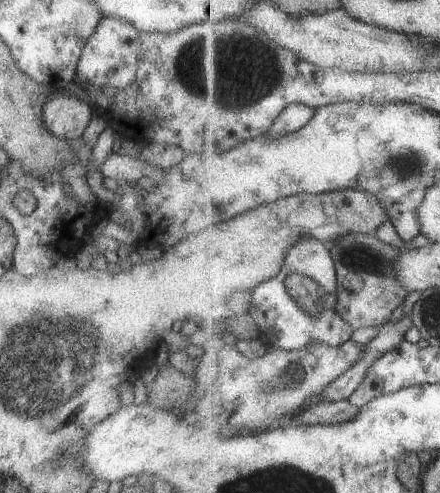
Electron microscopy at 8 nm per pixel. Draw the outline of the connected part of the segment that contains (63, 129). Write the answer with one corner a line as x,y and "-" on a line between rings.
55,94
43,107
44,125
51,134
69,142
84,135
93,112
94,107
74,94

